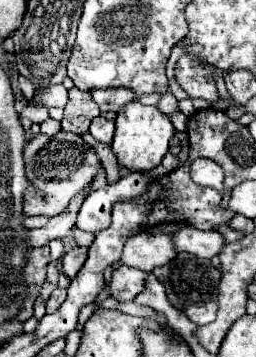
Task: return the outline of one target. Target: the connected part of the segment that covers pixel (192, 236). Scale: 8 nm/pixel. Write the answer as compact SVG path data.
M183 227L171 235L175 241L177 251L187 251L197 257L211 259L221 253L225 247L225 239L219 231L199 231L195 227Z

